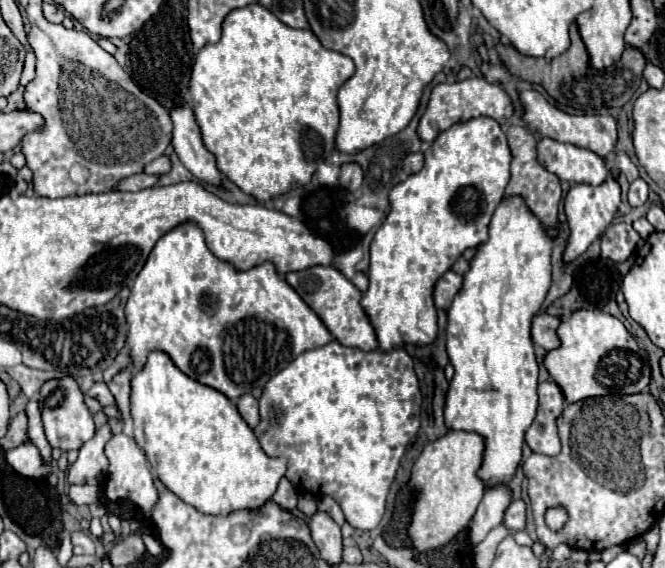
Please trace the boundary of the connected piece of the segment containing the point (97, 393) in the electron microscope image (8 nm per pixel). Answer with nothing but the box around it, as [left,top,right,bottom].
[87,382,117,406]

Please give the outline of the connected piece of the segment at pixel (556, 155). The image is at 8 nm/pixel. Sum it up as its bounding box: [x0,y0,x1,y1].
[537,138,609,186]

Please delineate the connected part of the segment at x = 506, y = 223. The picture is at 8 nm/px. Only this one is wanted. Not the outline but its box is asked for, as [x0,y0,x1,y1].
[445,198,553,490]

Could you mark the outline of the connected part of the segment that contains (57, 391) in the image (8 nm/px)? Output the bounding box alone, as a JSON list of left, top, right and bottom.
[39,376,95,450]

